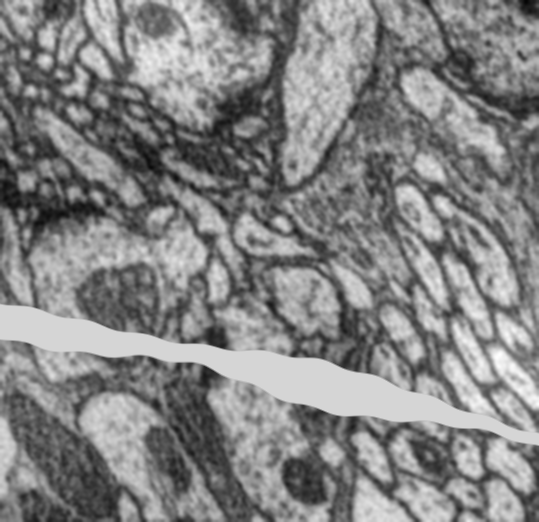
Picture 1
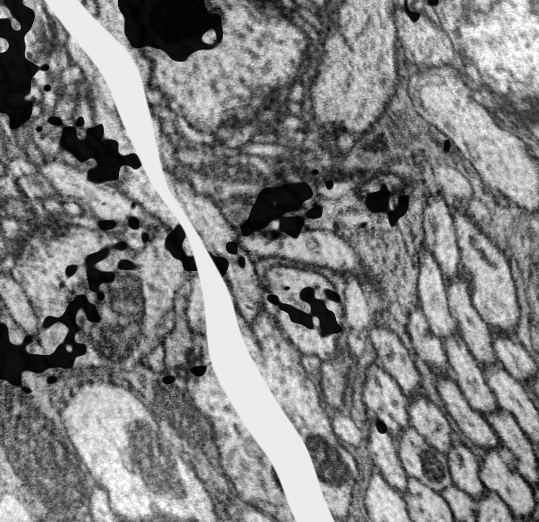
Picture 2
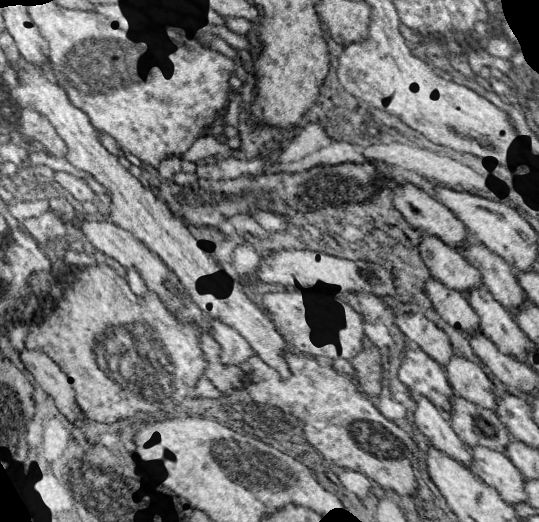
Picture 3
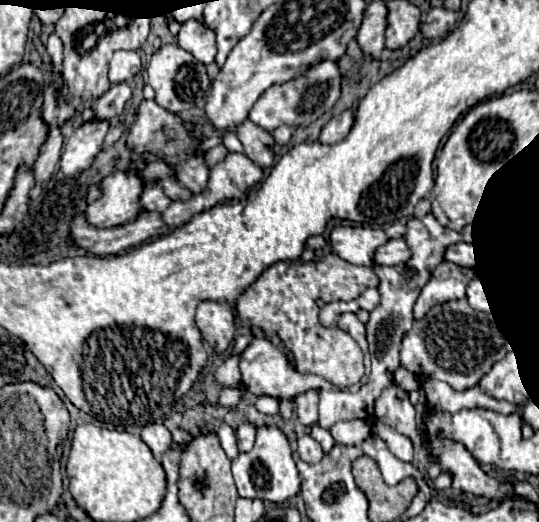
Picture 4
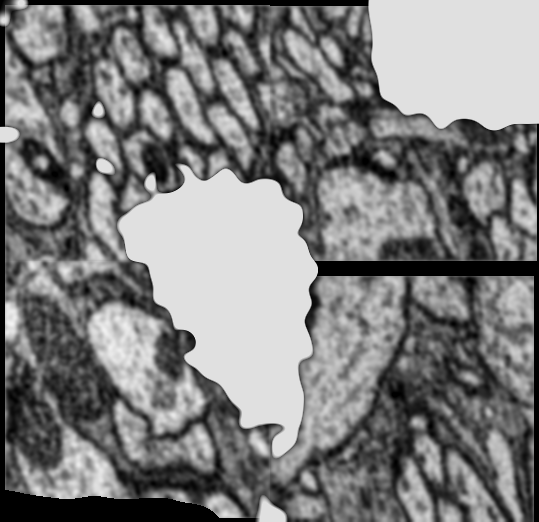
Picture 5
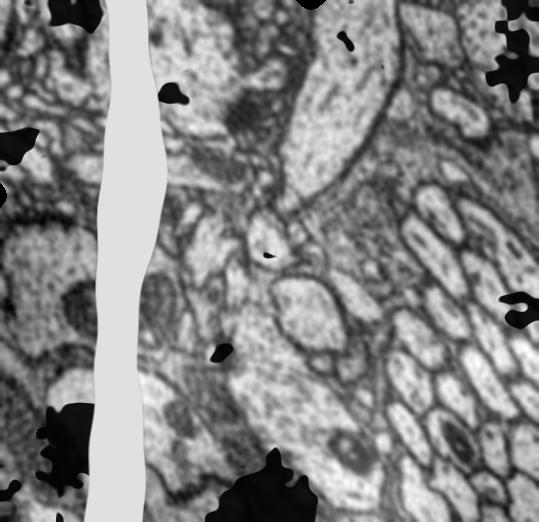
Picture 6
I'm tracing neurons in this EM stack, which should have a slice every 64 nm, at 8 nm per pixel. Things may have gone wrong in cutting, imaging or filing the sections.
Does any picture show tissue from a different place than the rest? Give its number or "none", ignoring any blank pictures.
4

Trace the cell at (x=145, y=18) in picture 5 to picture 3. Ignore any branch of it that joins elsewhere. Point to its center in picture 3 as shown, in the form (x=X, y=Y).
(x=452, y=304)

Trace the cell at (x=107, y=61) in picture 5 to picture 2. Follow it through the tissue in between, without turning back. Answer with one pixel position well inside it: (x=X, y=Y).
(x=381, y=393)

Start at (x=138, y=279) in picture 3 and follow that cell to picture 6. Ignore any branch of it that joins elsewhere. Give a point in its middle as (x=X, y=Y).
(x=196, y=208)

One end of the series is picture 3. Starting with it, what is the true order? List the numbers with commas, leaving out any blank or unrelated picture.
3, 2, 1, 6, 5

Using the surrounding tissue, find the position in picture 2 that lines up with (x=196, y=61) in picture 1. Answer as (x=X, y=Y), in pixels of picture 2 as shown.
(x=219, y=53)

